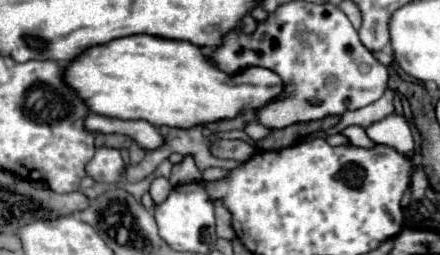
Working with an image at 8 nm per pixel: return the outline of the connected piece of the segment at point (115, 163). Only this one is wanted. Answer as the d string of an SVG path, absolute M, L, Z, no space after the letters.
M98 148L94 158L86 164L86 174L96 182L116 184L124 174L124 162L118 150L114 148Z

